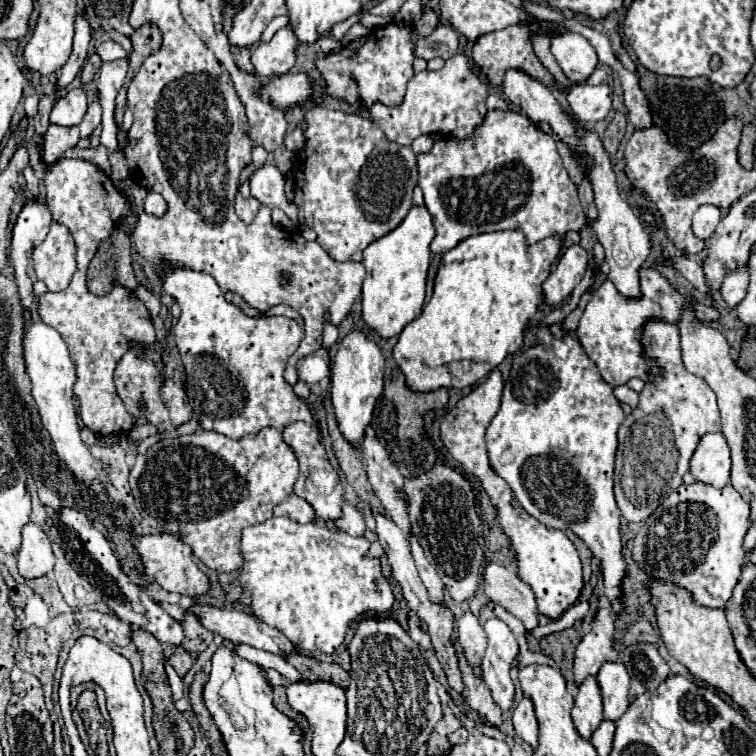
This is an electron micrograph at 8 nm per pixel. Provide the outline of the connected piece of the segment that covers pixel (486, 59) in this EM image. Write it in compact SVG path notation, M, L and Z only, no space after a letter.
M519 22L519 24L513 24L509 28L503 28L503 30L497 30L497 32L489 32L485 36L479 36L477 42L473 44L471 58L473 58L475 68L495 88L501 88L501 80L503 80L503 76L505 76L505 72L509 68L517 68L517 70L525 72L527 76L533 76L535 80L541 80L545 86L553 86L555 84L553 74L541 64L541 60L533 52L533 44L531 44L531 24L527 24L527 22Z

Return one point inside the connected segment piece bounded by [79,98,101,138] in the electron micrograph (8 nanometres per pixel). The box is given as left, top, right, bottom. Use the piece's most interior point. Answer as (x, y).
(92, 119)

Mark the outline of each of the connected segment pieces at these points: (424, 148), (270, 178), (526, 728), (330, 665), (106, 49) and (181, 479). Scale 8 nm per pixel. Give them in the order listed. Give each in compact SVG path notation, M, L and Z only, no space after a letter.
M419 136L417 140L413 140L411 150L413 150L415 154L423 154L423 152L429 152L431 146L433 146L433 140L431 140L429 136Z
M265 164L251 178L251 196L255 196L261 204L269 208L281 208L299 226L297 206L295 202L287 200L283 186L285 186L285 176L273 164Z
M527 696L517 704L517 708L513 712L513 726L515 726L515 732L517 732L519 738L523 738L533 748L537 746L539 728L537 728L537 718L535 718L533 702Z
M285 656L285 660L289 660L301 672L303 680L329 680L343 688L349 686L349 672L335 662L319 662L313 656Z
M105 40L97 46L97 54L101 56L103 62L111 62L111 60L119 60L119 58L125 58L127 52L113 40Z
M263 428L257 436L245 436L241 440L231 440L223 434L217 432L195 432L195 434L187 434L187 436L179 436L179 438L163 438L155 444L151 444L145 452L137 454L135 466L131 468L129 474L129 486L133 490L135 496L135 504L137 510L141 512L143 520L157 532L169 532L169 534L179 534L183 538L185 544L189 544L193 548L193 554L209 568L217 570L217 572L235 572L241 568L243 564L243 556L241 556L241 530L247 526L255 526L259 522L265 522L267 518L273 516L273 508L277 504L281 504L283 500L287 500L293 494L293 484L299 476L299 463L291 448L285 444L283 436L279 430L275 428Z

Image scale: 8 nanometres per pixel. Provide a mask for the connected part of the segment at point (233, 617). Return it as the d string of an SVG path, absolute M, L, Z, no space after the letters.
M199 602L191 604L187 610L189 610L191 614L195 614L207 630L211 630L213 634L221 634L225 640L229 640L229 642L233 642L233 644L243 642L243 644L249 644L249 646L253 646L253 648L273 652L273 654L277 654L277 656L285 656L285 654L297 652L297 648L295 648L277 628L267 626L263 620L257 620L257 616L253 616L253 614L241 612L241 610L235 610L235 608L217 608L217 606L199 604Z

